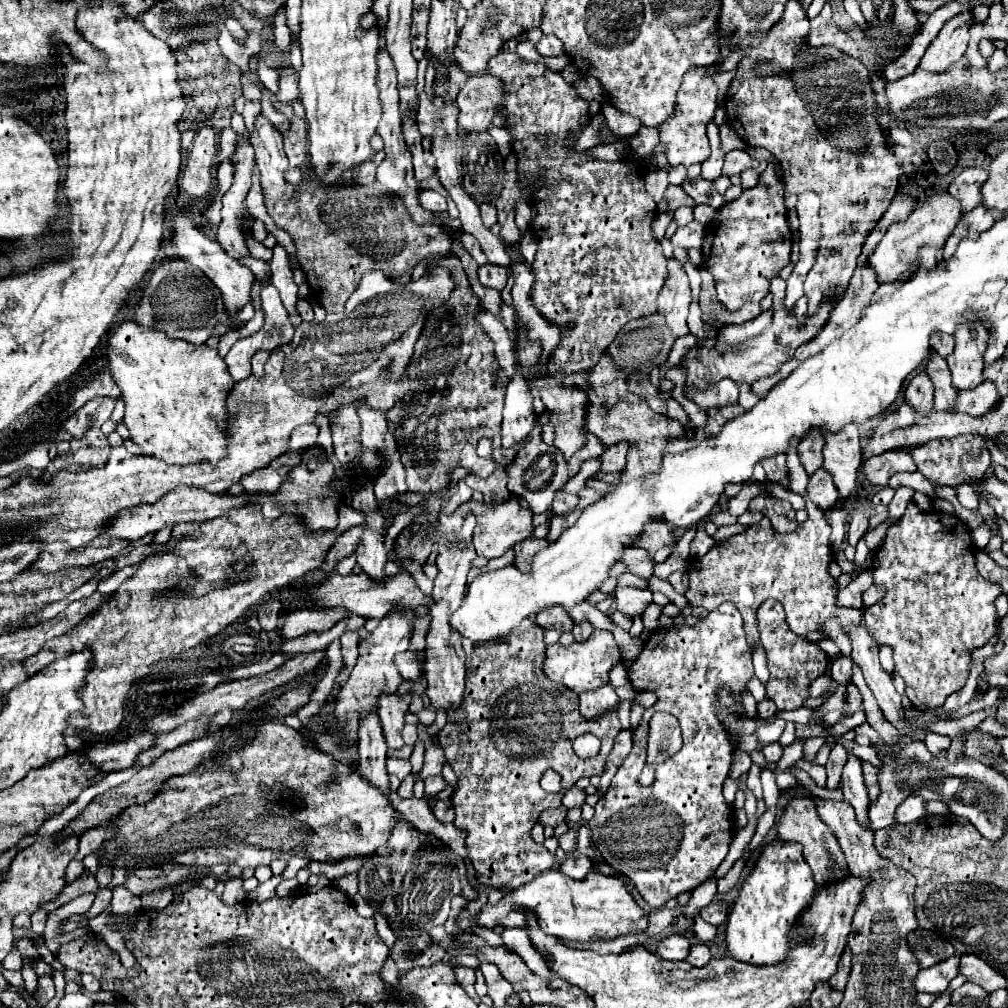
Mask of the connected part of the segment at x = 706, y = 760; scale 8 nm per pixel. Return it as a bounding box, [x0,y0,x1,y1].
[588,603,754,907]

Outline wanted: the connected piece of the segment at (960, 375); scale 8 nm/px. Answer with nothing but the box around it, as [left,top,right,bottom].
[946,325,988,391]

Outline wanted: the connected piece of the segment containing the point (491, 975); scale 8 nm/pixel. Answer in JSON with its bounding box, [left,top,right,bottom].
[480,961,512,1007]

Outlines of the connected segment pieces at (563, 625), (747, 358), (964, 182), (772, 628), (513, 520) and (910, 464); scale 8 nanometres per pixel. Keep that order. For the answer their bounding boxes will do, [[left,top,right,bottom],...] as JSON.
[[536,607,574,633],[682,277,838,391],[948,167,988,213],[758,599,826,711],[474,497,534,559],[864,449,916,487]]

